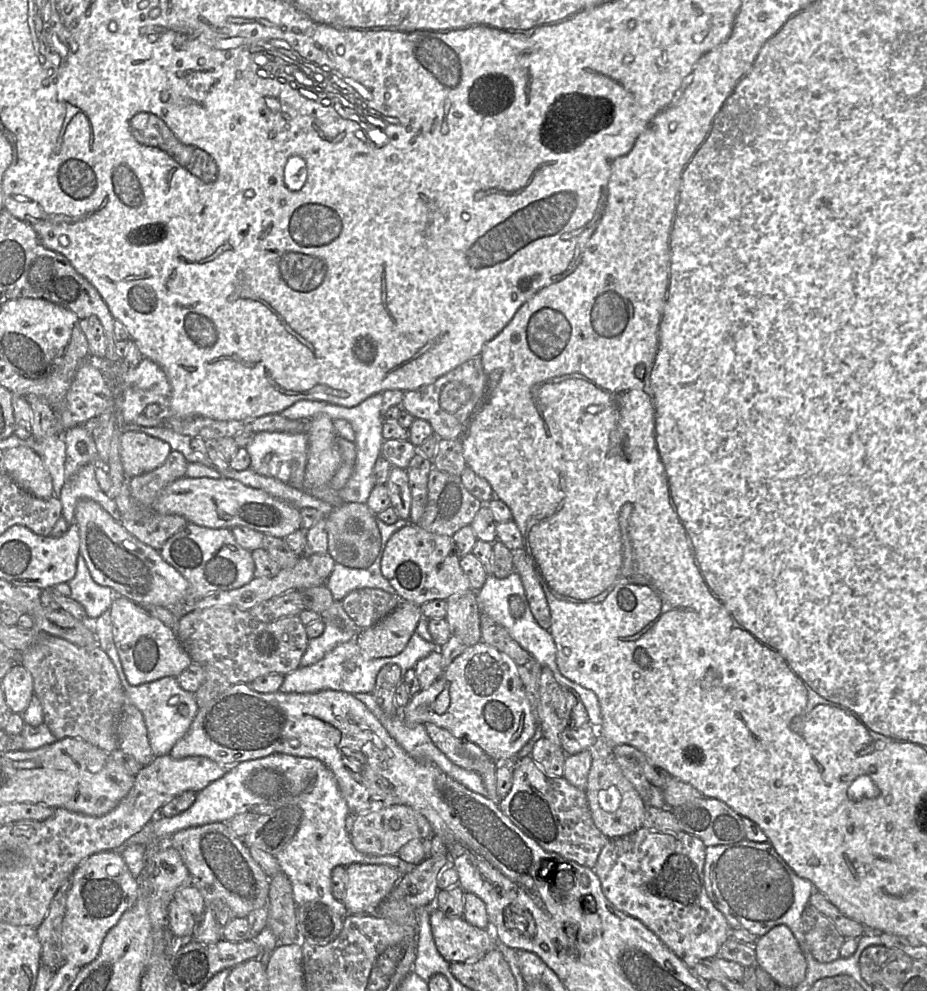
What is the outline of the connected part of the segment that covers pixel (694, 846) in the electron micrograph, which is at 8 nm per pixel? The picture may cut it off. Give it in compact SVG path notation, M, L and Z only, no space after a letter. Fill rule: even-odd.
M642 827L629 835L609 839L599 854L594 871L599 877L603 894L614 907L640 920L692 969L701 960L716 957L731 931L725 916L713 905L706 893L705 859L706 846L697 836L684 831L659 833Z

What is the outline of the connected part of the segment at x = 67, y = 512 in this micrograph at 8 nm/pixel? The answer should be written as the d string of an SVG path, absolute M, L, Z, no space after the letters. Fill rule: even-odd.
M95 463L83 466L74 476L67 478L59 500L62 505L62 517L68 525L75 523L75 508L79 500L87 498L100 504L116 521L121 515L115 501L104 493L95 477Z

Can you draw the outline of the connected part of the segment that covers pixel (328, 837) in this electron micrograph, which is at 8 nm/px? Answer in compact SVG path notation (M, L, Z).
M273 754L273 755L263 757L263 758L244 761L244 762L241 762L239 764L236 764L232 769L230 769L230 771L227 771L227 773L223 777L221 777L220 779L210 783L207 787L205 787L201 791L197 792L196 794L197 795L196 795L195 802L186 811L184 811L184 812L182 812L182 813L180 813L176 816L173 816L173 817L156 816L154 819L149 821L138 833L134 834L128 840L126 840L125 843L119 849L109 850L109 851L121 851L128 846L137 845L137 844L143 845L145 847L149 846L151 843L166 843L167 844L168 841L170 840L171 836L173 834L175 834L176 832L180 831L180 830L184 830L184 829L188 829L188 828L192 828L192 827L203 826L203 825L206 825L206 824L211 824L211 823L216 823L216 822L226 823L231 818L233 818L234 816L245 813L245 812L256 813L256 814L259 814L259 815L266 815L266 814L269 814L269 813L271 813L271 812L273 812L277 809L280 809L280 808L283 808L283 807L286 807L286 806L295 805L295 806L297 806L301 809L302 814L303 814L303 819L302 819L302 823L301 823L299 830L297 831L297 833L295 834L293 839L290 841L290 843L281 852L279 852L275 856L278 863L279 863L280 870L288 877L288 879L290 880L290 882L292 884L293 898L294 898L295 904L297 906L303 905L303 904L308 903L308 902L318 902L318 903L322 903L322 904L326 905L327 907L330 908L330 910L332 912L336 913L337 915L339 915L341 917L347 916L348 912L347 912L347 909L346 909L344 903L342 901L334 898L334 896L332 894L332 882L331 882L332 870L336 866L347 867L348 865L354 864L354 863L367 863L367 864L369 864L370 858L384 858L385 857L385 855L375 856L375 855L363 854L363 853L357 851L354 848L354 846L351 843L349 833L347 832L346 827L345 827L346 817L349 814L349 809L347 807L346 801L341 794L341 791L338 787L337 781L336 781L333 773L318 759L296 757L296 756L291 756L291 755L287 755L287 754Z

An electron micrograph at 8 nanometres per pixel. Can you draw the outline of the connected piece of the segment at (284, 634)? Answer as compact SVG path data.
M211 607L185 613L177 621L177 639L192 662L215 667L231 685L250 684L256 678L271 673L285 676L295 671L300 667L309 641L305 626L298 616L283 617L274 622L264 623L248 611L235 607Z

